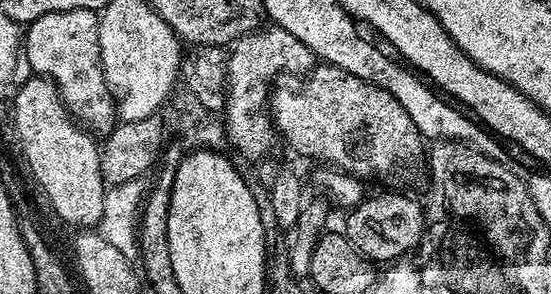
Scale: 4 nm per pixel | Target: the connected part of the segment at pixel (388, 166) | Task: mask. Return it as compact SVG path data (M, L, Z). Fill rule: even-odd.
M326 62L312 68L300 84L303 85L296 92L291 88L276 87L269 97L273 123L282 139L284 136L291 143L293 151L311 160L324 160L327 163L324 165L357 176L364 182L370 181L370 176L391 176L402 168L413 167L422 156L424 159L424 137L419 135L413 118L405 114L405 106L401 106L401 102L397 102L397 98L393 98L386 88L370 84Z

